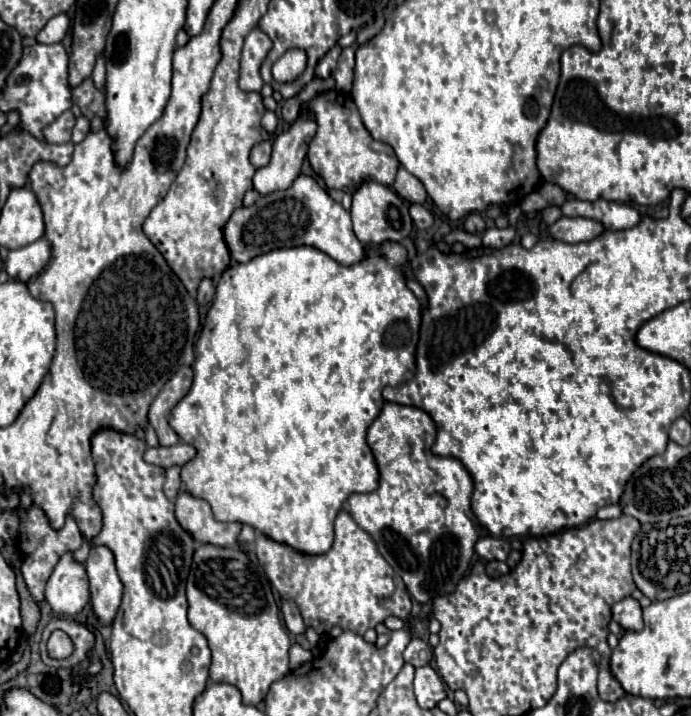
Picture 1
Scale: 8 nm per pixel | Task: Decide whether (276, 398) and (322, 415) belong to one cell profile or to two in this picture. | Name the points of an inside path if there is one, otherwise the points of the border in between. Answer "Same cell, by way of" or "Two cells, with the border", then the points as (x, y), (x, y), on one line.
Same cell, by way of (279, 412)

